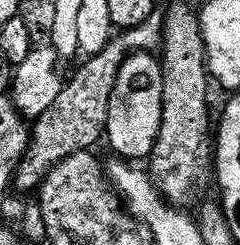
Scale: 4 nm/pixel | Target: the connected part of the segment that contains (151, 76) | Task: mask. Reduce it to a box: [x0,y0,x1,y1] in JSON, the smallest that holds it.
[107,54,163,162]

